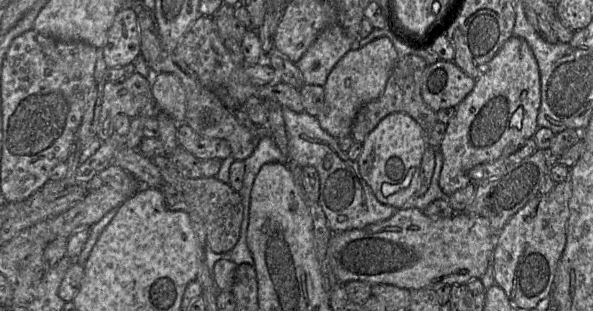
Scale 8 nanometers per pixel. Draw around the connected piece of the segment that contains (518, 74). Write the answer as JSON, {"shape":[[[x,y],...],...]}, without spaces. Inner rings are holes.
{"shape":[[[511,36],[499,49],[499,51],[495,54],[495,56],[491,59],[491,61],[486,66],[486,70],[483,72],[482,75],[480,75],[476,81],[475,86],[473,90],[457,105],[456,107],[456,113],[453,118],[450,119],[450,121],[447,123],[446,132],[444,135],[444,138],[438,148],[438,150],[441,152],[443,156],[443,166],[439,178],[439,186],[442,189],[443,193],[446,196],[449,196],[456,192],[459,189],[462,189],[472,183],[472,179],[469,177],[468,172],[472,170],[474,167],[478,165],[483,165],[485,163],[491,163],[495,160],[498,160],[502,155],[504,154],[505,150],[508,147],[516,147],[520,145],[523,141],[534,138],[534,135],[539,128],[537,123],[537,116],[539,112],[539,108],[541,105],[541,83],[540,83],[540,72],[538,68],[537,61],[534,57],[534,54],[529,47],[528,43],[516,36]],[[518,108],[523,109],[523,122],[520,129],[514,128],[510,125],[510,118],[512,114],[518,110]]]}

